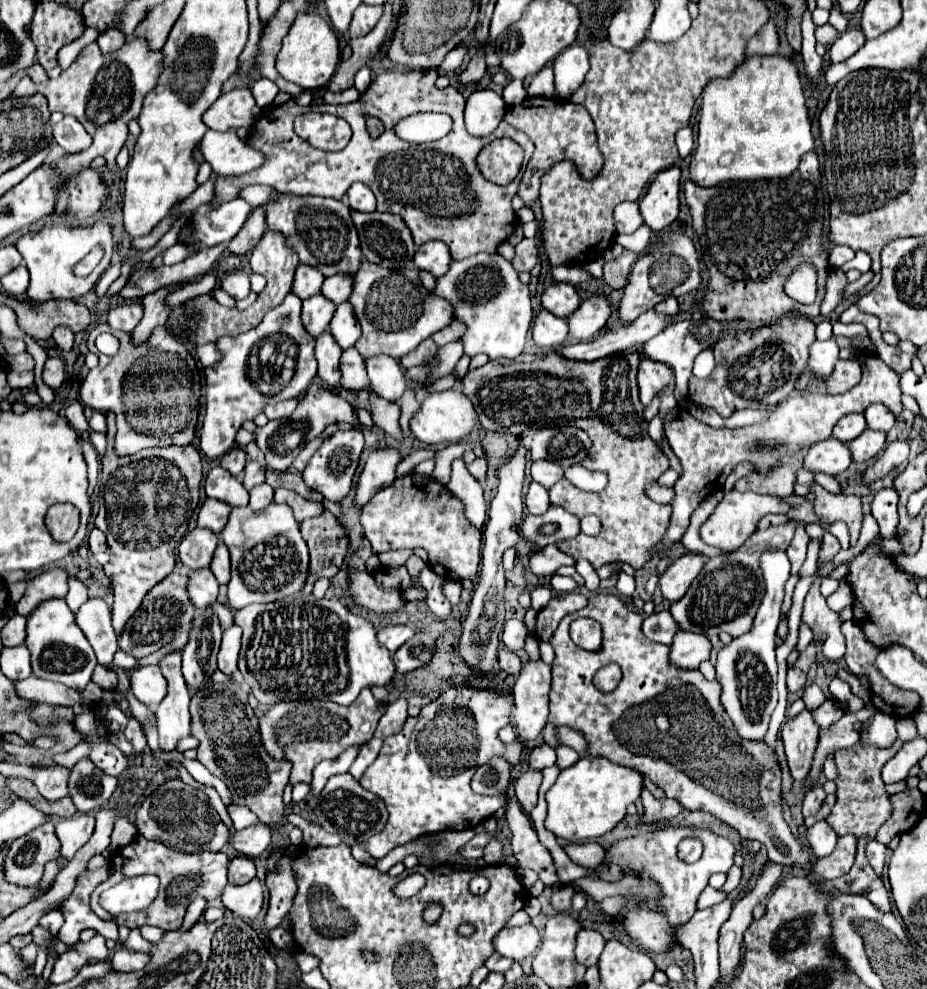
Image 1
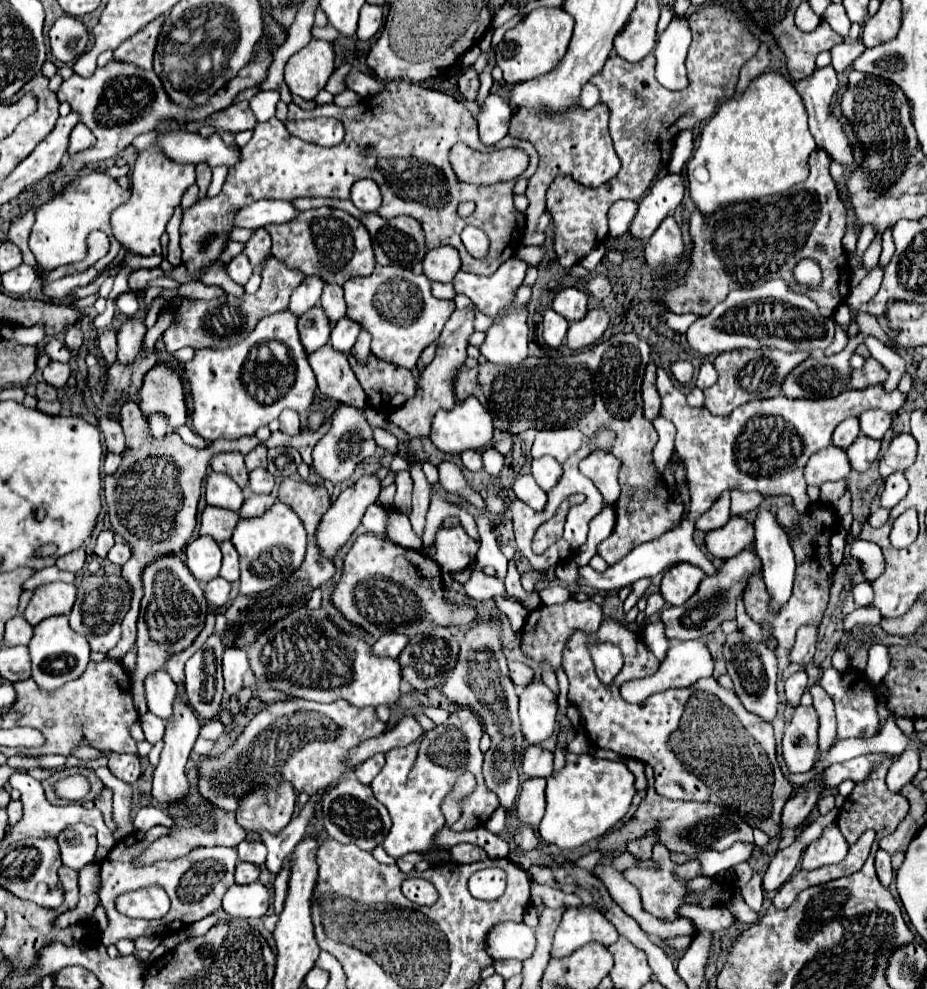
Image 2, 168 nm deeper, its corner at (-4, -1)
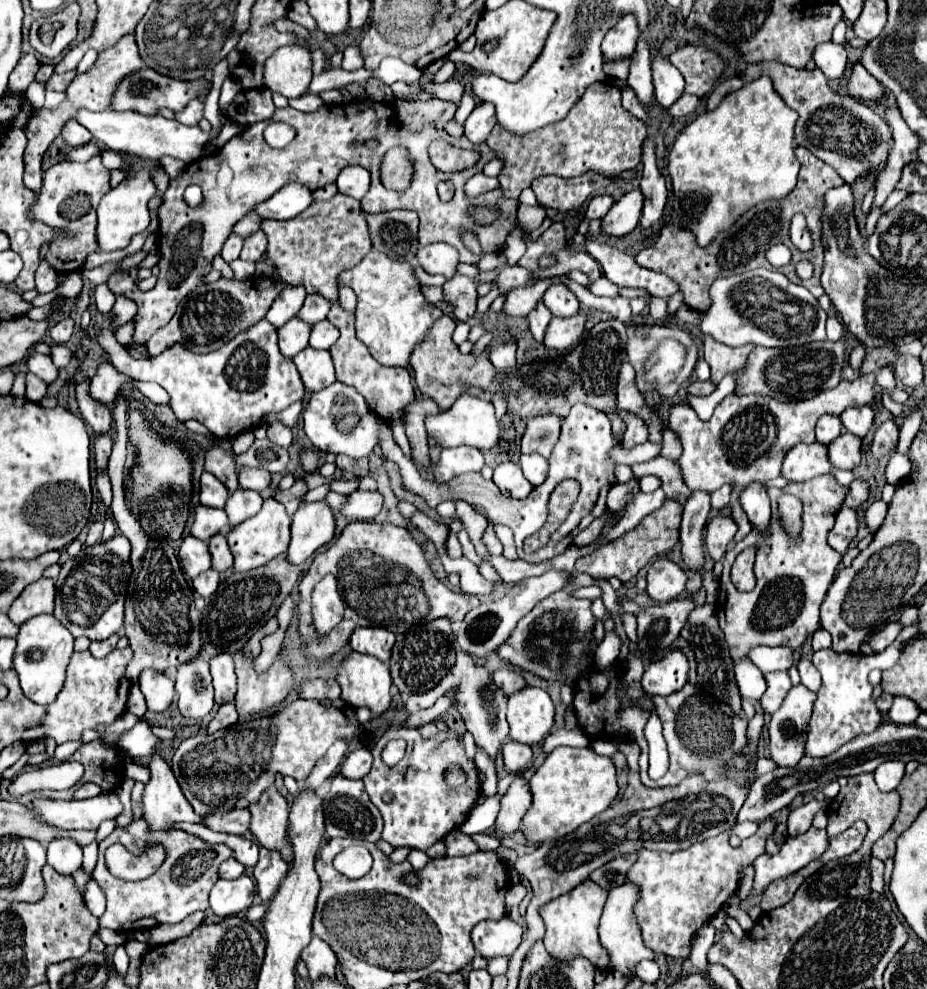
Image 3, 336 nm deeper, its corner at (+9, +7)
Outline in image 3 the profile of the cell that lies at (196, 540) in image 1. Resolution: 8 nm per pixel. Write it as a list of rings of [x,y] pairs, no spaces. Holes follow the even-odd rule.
[[[186,535],[180,543],[180,561],[182,561],[182,569],[186,571],[188,577],[196,577],[202,571],[210,569],[210,551],[208,551],[208,543],[194,539],[192,535]]]

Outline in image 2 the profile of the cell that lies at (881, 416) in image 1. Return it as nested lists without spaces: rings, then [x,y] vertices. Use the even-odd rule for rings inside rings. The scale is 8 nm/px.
[[[865,411],[863,415],[859,415],[859,425],[865,437],[883,439],[887,429],[891,427],[891,415],[883,411]]]

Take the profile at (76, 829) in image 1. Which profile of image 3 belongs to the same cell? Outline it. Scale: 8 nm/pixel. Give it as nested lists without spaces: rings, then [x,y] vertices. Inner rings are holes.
[[[58,837],[48,843],[48,863],[64,873],[72,875],[76,869],[82,867],[82,847],[68,837]]]

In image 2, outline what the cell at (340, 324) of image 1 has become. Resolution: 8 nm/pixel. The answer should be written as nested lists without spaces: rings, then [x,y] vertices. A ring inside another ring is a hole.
[[[343,317],[339,319],[333,329],[331,329],[331,337],[329,337],[329,343],[335,351],[341,351],[341,353],[347,353],[353,345],[355,345],[355,339],[359,335],[359,325],[349,319],[349,317]]]

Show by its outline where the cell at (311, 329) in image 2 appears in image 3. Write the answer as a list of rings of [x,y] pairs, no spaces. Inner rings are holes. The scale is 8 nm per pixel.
[[[292,317],[284,327],[278,329],[278,339],[280,339],[280,351],[286,357],[294,357],[300,353],[304,347],[308,347],[312,325],[302,321],[300,317]]]

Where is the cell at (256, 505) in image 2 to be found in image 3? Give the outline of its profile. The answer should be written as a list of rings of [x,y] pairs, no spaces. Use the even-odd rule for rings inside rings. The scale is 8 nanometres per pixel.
[[[238,487],[236,491],[230,493],[224,511],[228,513],[230,525],[236,525],[236,523],[242,523],[244,519],[256,515],[260,511],[260,507],[262,507],[262,497],[258,491]]]

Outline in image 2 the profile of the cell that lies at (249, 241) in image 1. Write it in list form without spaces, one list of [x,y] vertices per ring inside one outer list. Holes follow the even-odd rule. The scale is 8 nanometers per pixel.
[[[257,229],[253,233],[253,237],[247,241],[243,253],[249,257],[253,267],[265,263],[265,259],[271,255],[271,237],[269,237],[269,233],[265,229]]]

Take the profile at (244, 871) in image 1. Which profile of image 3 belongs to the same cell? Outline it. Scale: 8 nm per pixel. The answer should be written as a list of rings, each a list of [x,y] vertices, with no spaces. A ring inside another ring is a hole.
[[[234,857],[226,859],[222,865],[220,865],[220,877],[222,879],[238,879],[240,875],[246,873],[246,867],[242,867],[242,863],[238,863]]]

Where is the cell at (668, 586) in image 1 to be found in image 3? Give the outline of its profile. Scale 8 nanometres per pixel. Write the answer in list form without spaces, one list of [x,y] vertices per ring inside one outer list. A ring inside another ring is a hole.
[[[656,559],[652,565],[650,565],[650,571],[648,571],[648,595],[658,601],[658,603],[668,603],[676,597],[680,597],[684,591],[686,591],[686,571],[670,561],[670,559]]]

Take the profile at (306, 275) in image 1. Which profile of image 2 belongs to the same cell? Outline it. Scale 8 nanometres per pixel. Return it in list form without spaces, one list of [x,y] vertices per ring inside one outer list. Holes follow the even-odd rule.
[[[305,277],[303,283],[293,291],[291,295],[291,303],[289,303],[289,311],[293,315],[303,315],[305,311],[309,311],[311,307],[315,307],[321,299],[321,291],[323,291],[323,281],[319,277]]]

